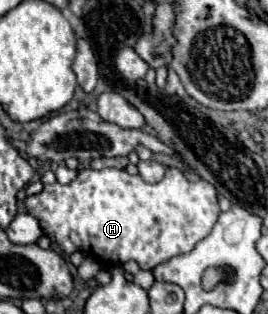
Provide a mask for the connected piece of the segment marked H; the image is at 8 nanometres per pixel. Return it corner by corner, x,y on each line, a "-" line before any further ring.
105,168
105,170
79,170
77,178
61,186
59,182
49,184
41,190
41,194
25,198
27,212
39,220
45,234
53,234
57,244
67,252
81,250
89,256
95,256
101,262
123,264
127,260
135,260
141,270
153,270
157,264
193,250
193,246
203,240
219,216
217,204
217,190
213,184
199,180
189,182
181,170
169,168
165,178
155,184
147,184
139,174
131,176
125,170

